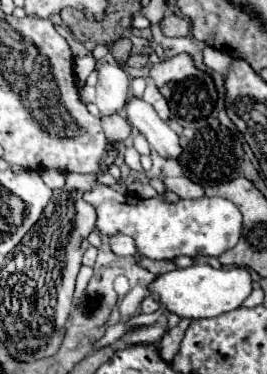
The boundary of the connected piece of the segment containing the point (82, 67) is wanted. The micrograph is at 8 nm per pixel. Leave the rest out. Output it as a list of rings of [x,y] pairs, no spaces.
[[[91,53],[85,55],[83,59],[77,59],[77,65],[75,65],[75,81],[77,81],[77,85],[85,85],[87,77],[89,77],[89,71],[91,71],[89,65],[95,65],[95,59],[93,59]]]

